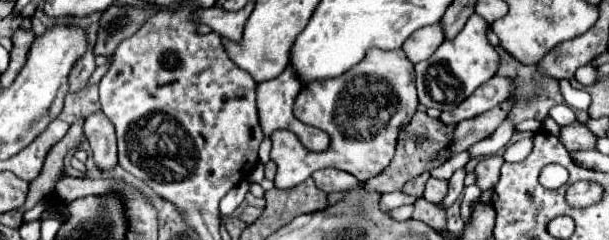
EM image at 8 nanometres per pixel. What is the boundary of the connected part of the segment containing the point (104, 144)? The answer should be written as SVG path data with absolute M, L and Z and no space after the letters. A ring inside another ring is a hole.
M95 111L85 119L85 135L89 139L93 159L99 169L113 169L117 165L115 127L103 111Z

